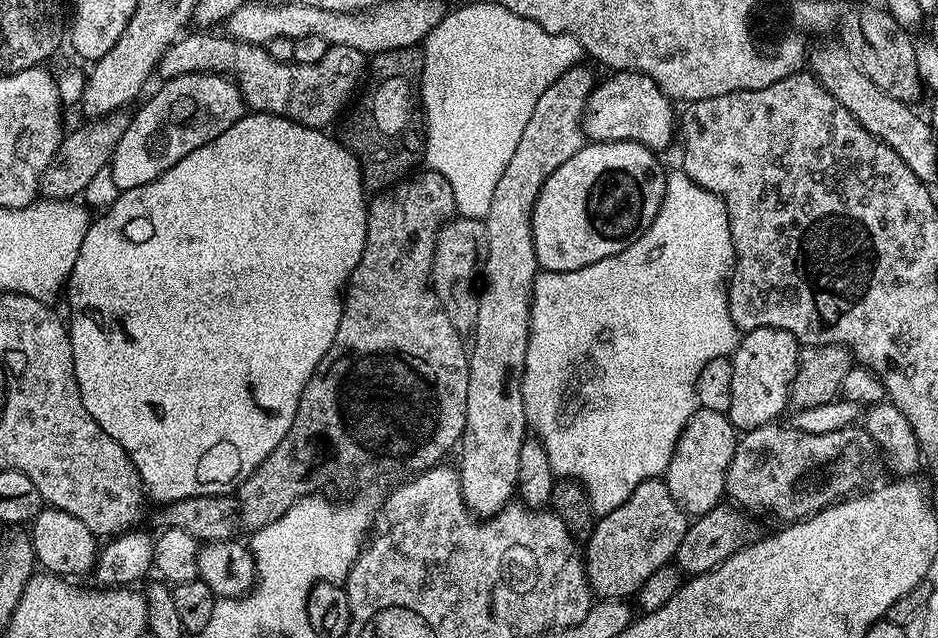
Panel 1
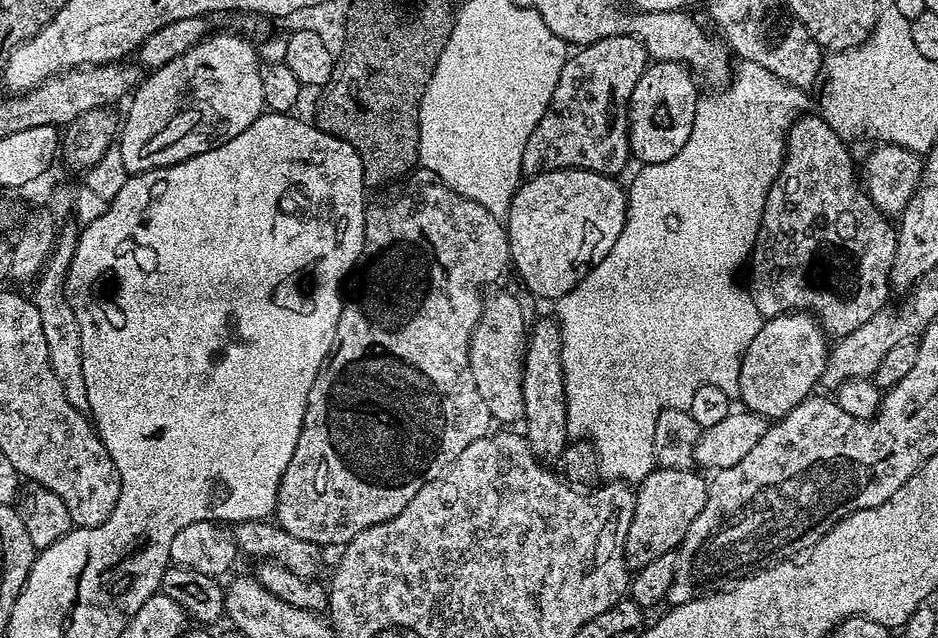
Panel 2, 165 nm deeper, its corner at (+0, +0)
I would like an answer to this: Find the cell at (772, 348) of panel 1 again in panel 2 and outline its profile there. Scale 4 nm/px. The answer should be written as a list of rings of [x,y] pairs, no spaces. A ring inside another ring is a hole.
[[[783,312],[781,316],[767,317],[758,334],[754,334],[754,342],[746,346],[738,380],[739,403],[744,403],[741,405],[747,411],[757,412],[765,418],[779,418],[786,415],[790,410],[797,408],[803,400],[813,395],[815,388],[812,387],[821,383],[824,367],[828,361],[829,347],[826,333],[815,316],[809,316],[806,312]]]

